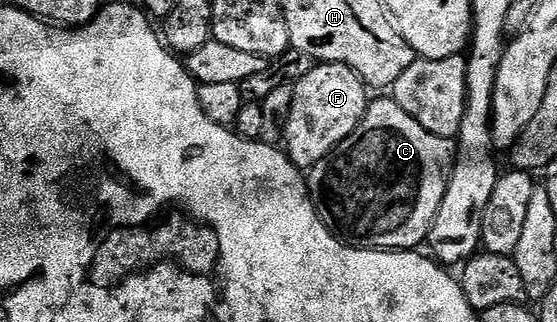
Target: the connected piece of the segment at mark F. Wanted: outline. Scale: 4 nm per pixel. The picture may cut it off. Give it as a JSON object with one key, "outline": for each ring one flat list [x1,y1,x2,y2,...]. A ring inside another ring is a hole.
{"outline":[[318,62,313,67,311,72,306,72,299,80,293,81,292,110,288,114,284,129,284,151,299,170,312,169,325,156,332,154,332,150,336,150,336,146,340,146,340,142,344,142,344,138,348,138,348,134,356,130,356,126,364,118,368,103,368,85,348,66]]}

